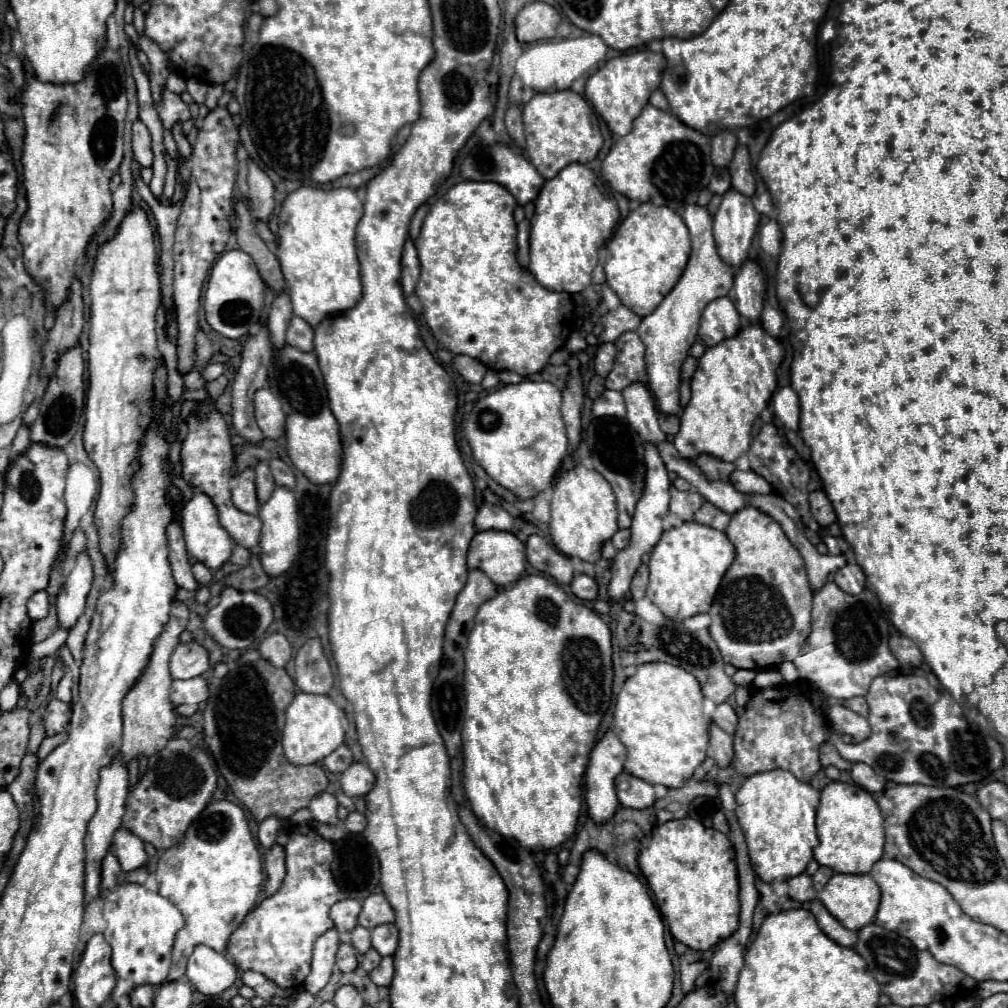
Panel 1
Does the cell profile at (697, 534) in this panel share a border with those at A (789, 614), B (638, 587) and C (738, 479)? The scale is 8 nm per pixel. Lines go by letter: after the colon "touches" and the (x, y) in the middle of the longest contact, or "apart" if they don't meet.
A: touches (726, 569)
B: touches (648, 576)
C: apart

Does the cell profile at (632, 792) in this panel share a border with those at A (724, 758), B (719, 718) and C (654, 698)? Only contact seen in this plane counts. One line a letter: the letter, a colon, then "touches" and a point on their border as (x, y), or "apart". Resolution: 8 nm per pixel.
A: apart
B: apart
C: touches (638, 777)

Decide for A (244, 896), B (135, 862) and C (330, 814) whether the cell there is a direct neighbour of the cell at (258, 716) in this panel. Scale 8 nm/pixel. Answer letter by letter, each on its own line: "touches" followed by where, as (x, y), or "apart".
A: touches (241, 805)
B: apart
C: touches (314, 796)

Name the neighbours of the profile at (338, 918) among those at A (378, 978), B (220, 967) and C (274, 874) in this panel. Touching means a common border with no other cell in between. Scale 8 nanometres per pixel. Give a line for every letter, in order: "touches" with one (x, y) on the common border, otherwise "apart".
A: apart
B: apart
C: apart

